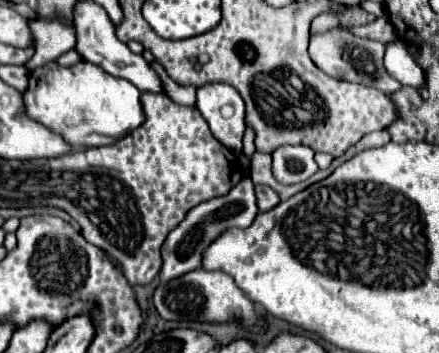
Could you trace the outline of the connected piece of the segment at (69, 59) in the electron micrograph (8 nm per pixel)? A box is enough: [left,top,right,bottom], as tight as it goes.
[57,48,83,66]

